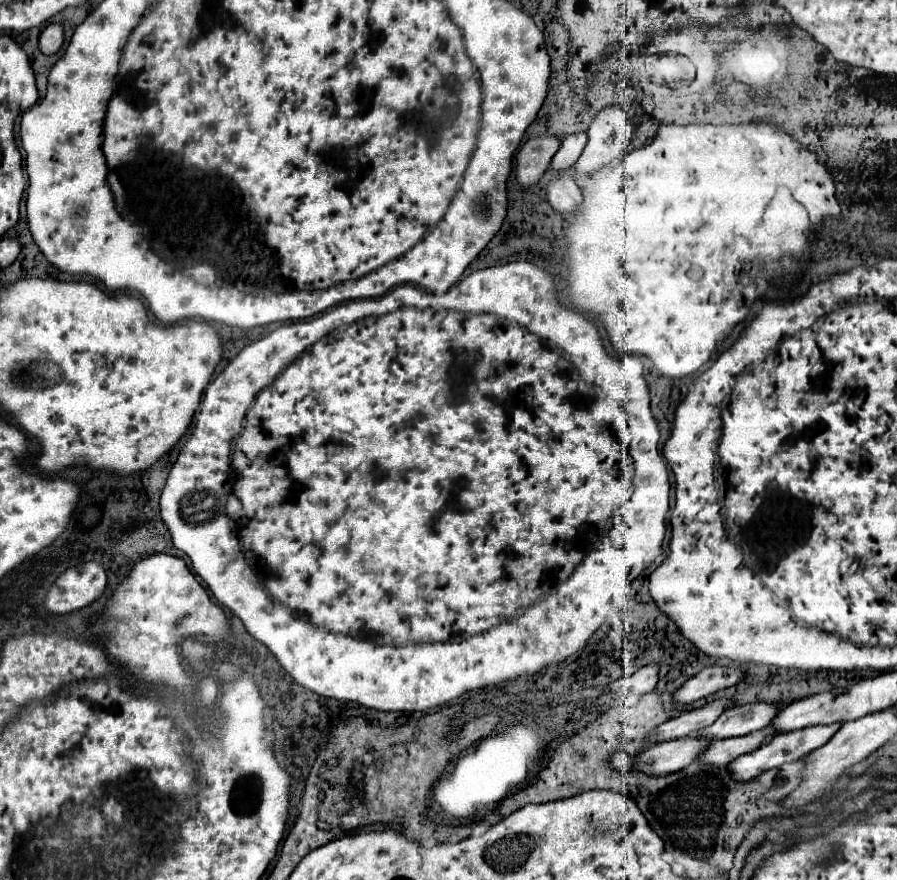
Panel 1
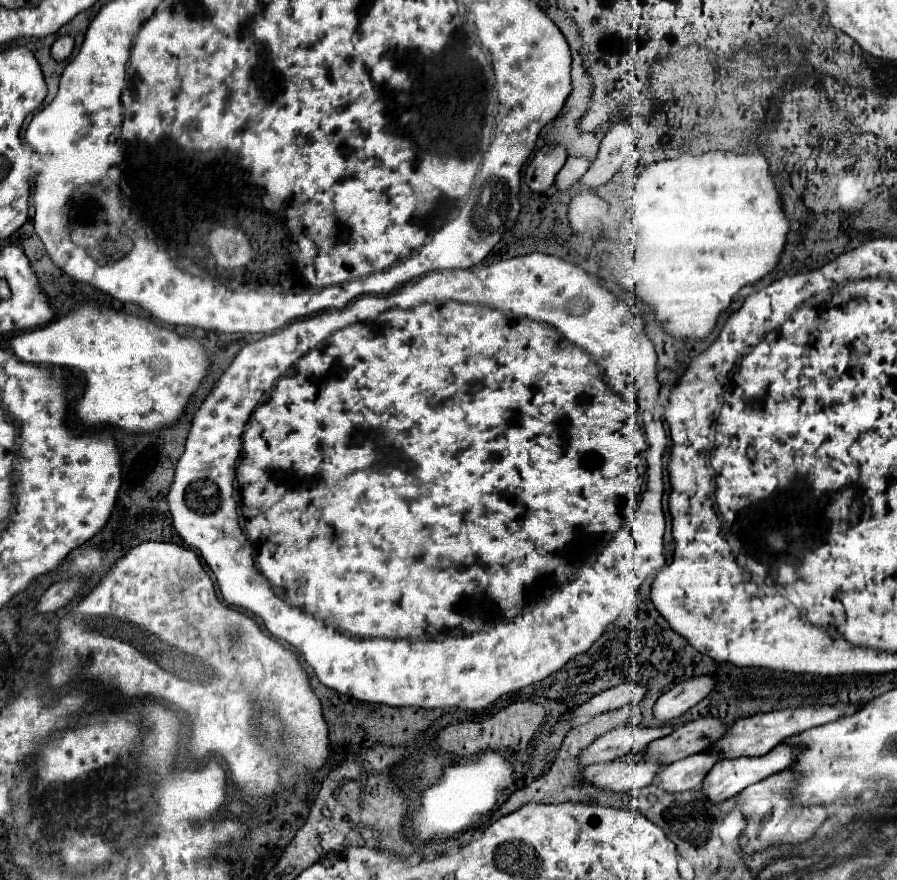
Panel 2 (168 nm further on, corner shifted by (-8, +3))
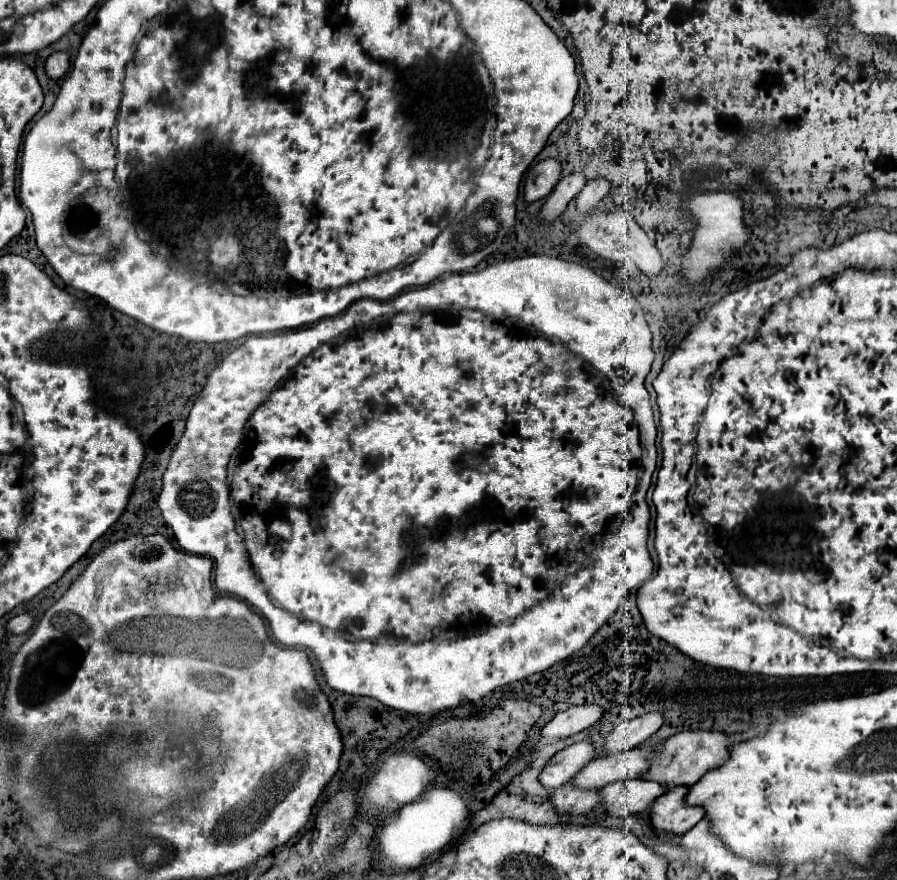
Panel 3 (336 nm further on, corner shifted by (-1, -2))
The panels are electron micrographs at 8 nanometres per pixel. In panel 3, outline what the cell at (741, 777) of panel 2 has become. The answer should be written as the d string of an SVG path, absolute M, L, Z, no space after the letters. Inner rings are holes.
M680 785L680 787L672 787L664 797L656 799L650 811L652 825L656 827L656 831L664 831L664 833L672 831L682 835L704 817L702 807L692 807L686 803L688 791L690 787Z

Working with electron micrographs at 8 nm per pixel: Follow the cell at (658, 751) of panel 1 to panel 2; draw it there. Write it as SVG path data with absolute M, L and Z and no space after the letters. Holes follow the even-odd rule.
M621 758L605 762L605 764L593 764L585 766L583 770L583 780L589 784L595 784L597 788L609 788L613 792L629 792L635 788L649 786L661 766L655 760L649 762L637 762L629 764Z

